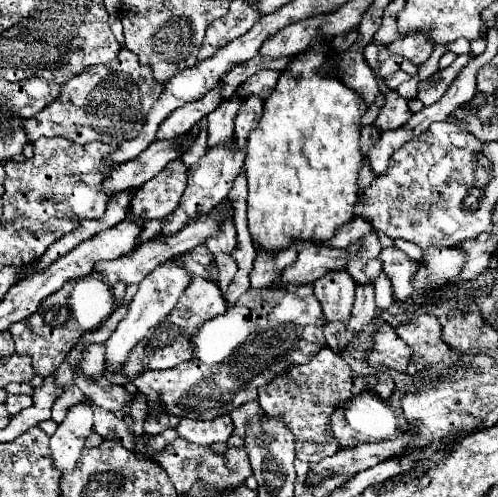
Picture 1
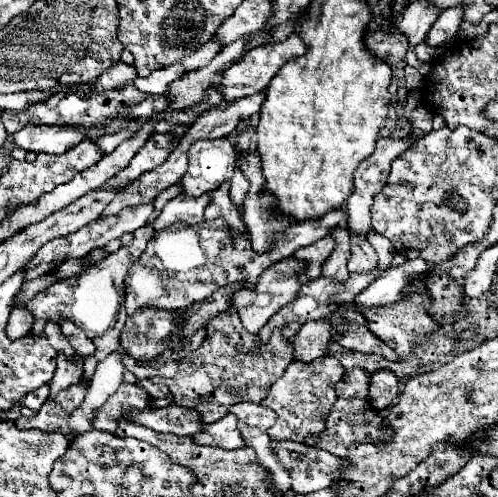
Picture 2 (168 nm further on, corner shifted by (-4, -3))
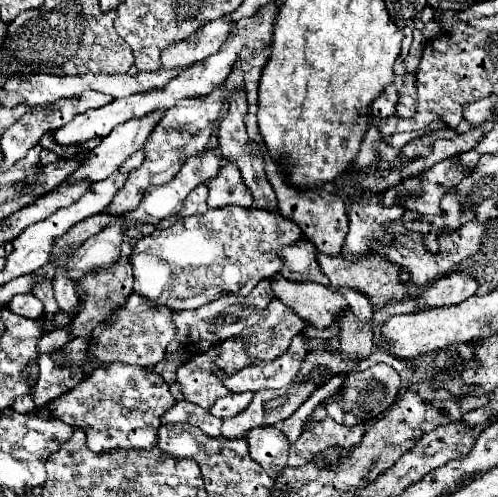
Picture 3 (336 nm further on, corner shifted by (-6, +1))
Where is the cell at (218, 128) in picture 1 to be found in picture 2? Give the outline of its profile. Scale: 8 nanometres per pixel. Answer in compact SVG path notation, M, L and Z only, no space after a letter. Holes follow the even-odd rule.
M227 138L201 140L189 148L189 170L179 180L183 194L201 196L233 176L235 148Z

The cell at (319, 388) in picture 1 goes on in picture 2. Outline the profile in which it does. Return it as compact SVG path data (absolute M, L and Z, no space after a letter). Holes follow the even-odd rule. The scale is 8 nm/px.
M321 356L321 360L313 360L313 364L297 364L291 362L283 376L271 386L267 398L261 402L265 408L271 408L277 414L277 422L269 428L271 440L293 440L303 442L309 434L319 434L325 428L325 416L337 400L335 384L343 378L345 368L333 356Z

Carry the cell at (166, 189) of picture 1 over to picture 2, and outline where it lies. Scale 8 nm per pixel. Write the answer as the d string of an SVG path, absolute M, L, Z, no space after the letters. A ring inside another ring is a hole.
M147 204L147 206L133 206L133 208L125 208L121 210L119 214L113 214L113 216L101 216L97 220L93 220L93 224L87 224L85 228L69 234L69 236L61 236L61 238L55 238L55 240L49 240L47 244L43 244L37 252L37 256L23 268L25 270L25 280L31 280L31 278L39 278L47 272L53 270L53 266L59 266L63 264L65 260L71 260L71 258L83 258L87 256L93 248L103 248L109 240L113 238L121 238L123 234L133 234L137 228L145 226L149 216L153 212L153 204Z

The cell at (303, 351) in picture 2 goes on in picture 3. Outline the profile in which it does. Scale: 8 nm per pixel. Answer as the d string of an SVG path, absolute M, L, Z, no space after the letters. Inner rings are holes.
M299 334L295 336L295 340L291 342L291 346L287 348L287 352L283 352L281 356L277 356L271 362L263 362L263 364L251 364L251 368L247 368L247 372L239 372L233 374L225 380L225 386L233 392L259 392L265 388L287 388L299 374L301 362L307 356L307 336Z

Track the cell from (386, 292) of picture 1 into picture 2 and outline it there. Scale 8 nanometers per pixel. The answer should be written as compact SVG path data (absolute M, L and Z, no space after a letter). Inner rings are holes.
M373 230L369 232L367 240L369 240L369 244L375 248L375 252L377 252L377 256L379 256L379 266L381 266L383 270L387 270L387 268L391 266L393 256L395 256L393 246L389 244L389 240L385 240L381 234L377 234L377 232L373 232Z

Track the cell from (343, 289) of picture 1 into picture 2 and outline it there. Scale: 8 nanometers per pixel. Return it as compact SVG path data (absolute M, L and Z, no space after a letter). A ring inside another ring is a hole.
M333 228L333 240L335 240L335 248L331 252L331 256L325 260L323 264L323 274L337 278L339 282L347 280L347 260L349 260L349 232L345 228Z

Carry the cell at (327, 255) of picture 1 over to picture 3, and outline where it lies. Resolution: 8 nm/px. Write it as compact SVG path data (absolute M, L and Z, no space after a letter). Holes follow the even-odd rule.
M263 278L249 296L221 296L219 300L205 304L197 310L183 310L183 312L175 312L173 320L177 326L177 340L181 344L189 344L191 340L199 340L205 338L209 342L213 340L227 340L231 336L239 336L239 332L251 328L253 324L259 324L259 316L263 316L263 312L267 310L267 304L273 300L273 292L271 292L271 278Z

